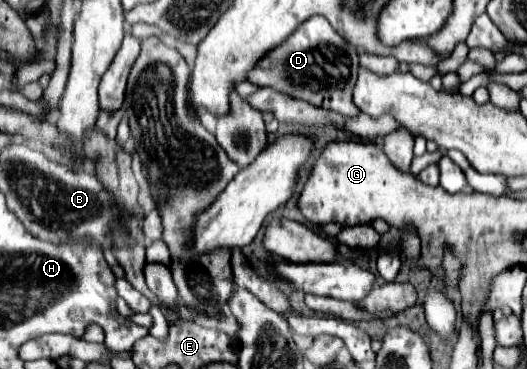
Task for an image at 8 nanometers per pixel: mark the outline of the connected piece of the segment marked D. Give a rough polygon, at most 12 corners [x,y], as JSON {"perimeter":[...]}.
{"perimeter":[[307,19],[249,81],[347,117],[357,51]]}

